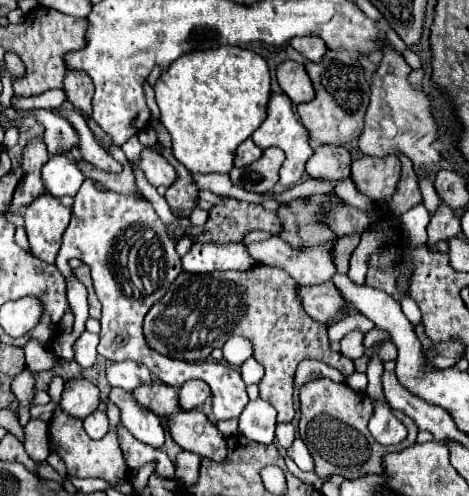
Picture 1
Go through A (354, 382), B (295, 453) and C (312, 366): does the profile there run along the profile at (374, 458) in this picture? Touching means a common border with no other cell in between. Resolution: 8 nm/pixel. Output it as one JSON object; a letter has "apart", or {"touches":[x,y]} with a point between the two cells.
{"A":{"touches":[353,388]},"B":{"touches":[308,450]},"C":{"touches":[325,377]}}

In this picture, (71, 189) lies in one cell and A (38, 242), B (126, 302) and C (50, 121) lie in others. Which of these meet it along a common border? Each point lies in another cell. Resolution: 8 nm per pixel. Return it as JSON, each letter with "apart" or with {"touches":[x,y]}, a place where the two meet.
{"A":{"touches":[52,195]},"B":{"touches":[79,188]},"C":{"touches":[60,154]}}

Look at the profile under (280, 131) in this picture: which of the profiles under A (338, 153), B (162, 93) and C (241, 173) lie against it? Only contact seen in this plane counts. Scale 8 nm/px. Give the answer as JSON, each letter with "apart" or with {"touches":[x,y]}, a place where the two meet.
{"A":{"touches":[307,160]},"B":{"touches":[264,119]},"C":{"touches":[282,161]}}

